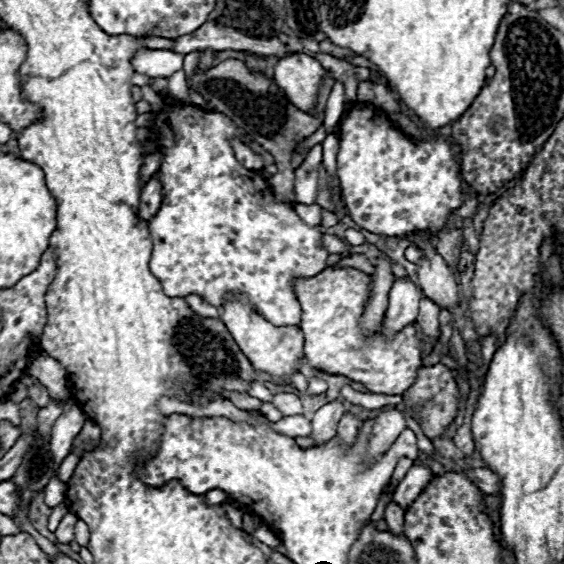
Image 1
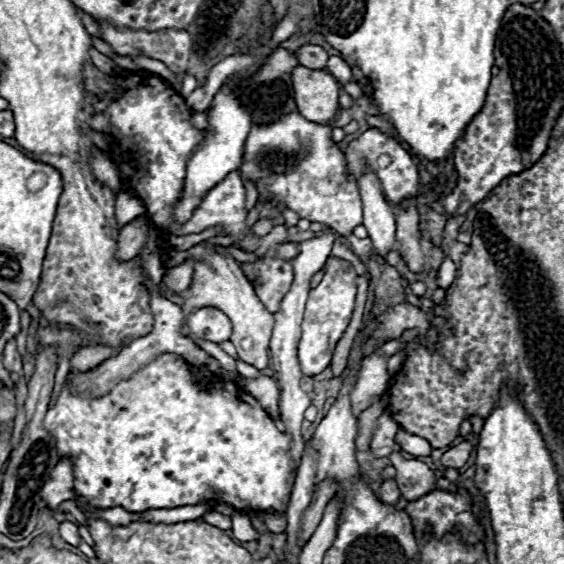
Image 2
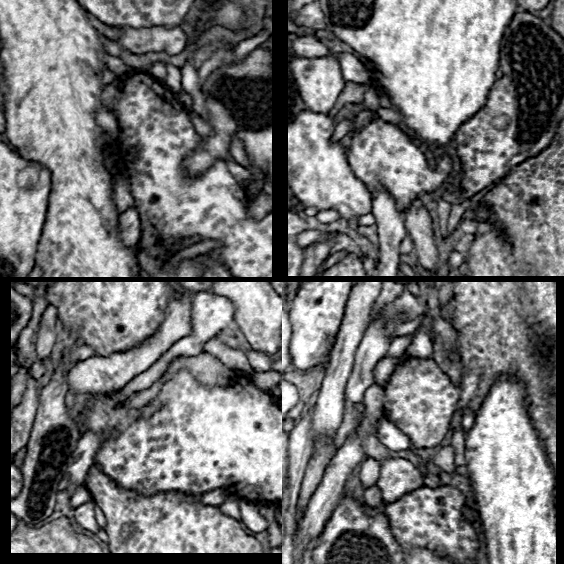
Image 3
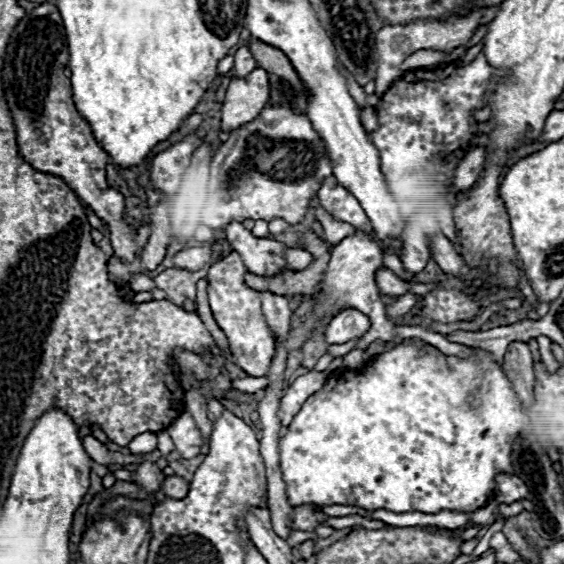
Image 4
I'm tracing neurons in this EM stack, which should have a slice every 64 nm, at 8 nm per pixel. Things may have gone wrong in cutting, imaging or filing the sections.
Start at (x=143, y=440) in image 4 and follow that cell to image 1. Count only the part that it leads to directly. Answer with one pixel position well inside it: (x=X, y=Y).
(x=318, y=500)

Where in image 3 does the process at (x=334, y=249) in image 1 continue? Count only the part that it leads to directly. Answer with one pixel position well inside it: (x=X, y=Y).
(x=308, y=238)

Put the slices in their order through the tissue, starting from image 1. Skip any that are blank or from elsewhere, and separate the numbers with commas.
1, 3, 2, 4

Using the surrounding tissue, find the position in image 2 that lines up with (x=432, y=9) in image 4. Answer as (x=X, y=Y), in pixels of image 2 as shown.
(x=131, y=9)

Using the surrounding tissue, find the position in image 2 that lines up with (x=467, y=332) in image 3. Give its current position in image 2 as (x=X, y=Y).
(x=472, y=331)

